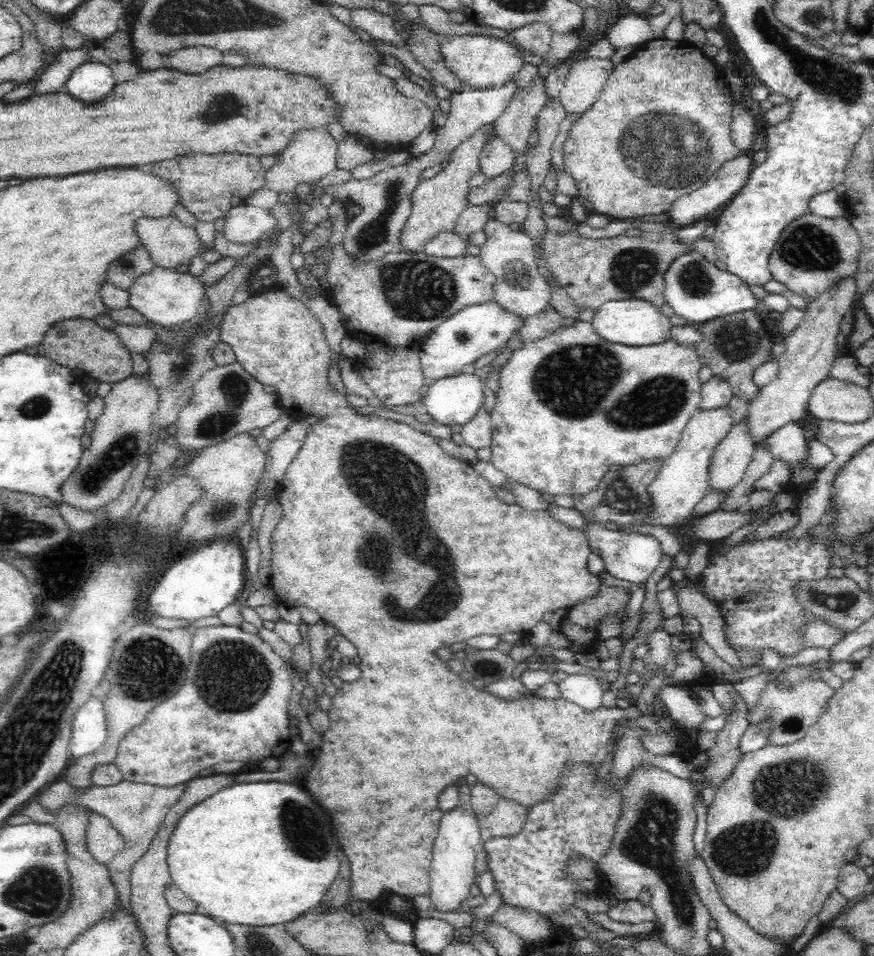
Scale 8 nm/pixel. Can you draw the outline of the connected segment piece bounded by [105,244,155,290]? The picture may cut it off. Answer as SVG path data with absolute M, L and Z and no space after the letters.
M138 244L110 262L105 275L108 282L128 290L134 280L151 271L154 266L146 247Z

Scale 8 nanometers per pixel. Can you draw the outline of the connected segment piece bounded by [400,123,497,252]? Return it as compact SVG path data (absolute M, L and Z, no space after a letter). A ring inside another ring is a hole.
M494 123L483 124L451 152L451 159L446 168L431 179L423 180L418 184L412 194L412 214L410 214L410 218L402 230L402 236L400 236L400 244L404 251L422 250L424 241L441 230L454 231L453 224L457 214L460 214L460 211L468 205L465 199L465 194L470 190L468 179L472 175L480 173L480 153L487 142L496 136Z

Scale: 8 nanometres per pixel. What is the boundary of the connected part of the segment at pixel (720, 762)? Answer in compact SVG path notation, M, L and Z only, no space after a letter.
M726 682L731 686L729 696L731 696L731 705L723 708L724 728L718 730L718 736L714 748L708 752L710 762L708 768L703 772L705 776L704 783L717 786L723 781L741 759L741 752L737 749L742 735L749 727L747 719L748 706L744 696L736 690L736 683Z

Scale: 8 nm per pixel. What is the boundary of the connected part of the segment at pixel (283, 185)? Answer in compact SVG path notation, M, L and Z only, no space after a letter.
M326 127L296 129L280 152L277 163L265 175L264 187L276 192L294 190L298 184L312 184L337 169L338 144Z

